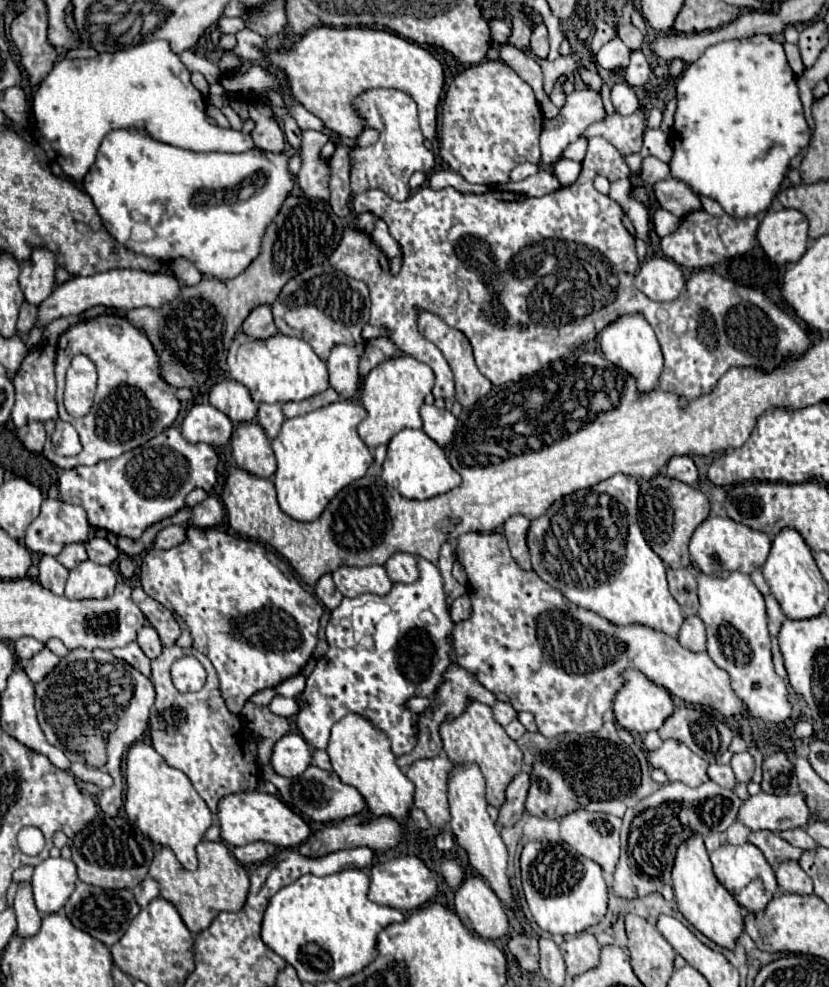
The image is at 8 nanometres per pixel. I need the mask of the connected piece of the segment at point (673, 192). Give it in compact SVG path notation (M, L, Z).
M673 177L655 183L653 197L663 209L671 211L675 217L685 217L687 213L701 209L701 201L697 199L697 195L683 181Z

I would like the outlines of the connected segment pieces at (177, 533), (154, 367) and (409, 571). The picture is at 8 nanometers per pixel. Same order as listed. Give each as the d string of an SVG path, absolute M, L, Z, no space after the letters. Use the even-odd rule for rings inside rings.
M171 525L171 527L165 527L165 529L157 535L155 547L157 547L157 549L171 549L171 547L183 543L183 541L185 541L185 527Z
M99 315L93 319L85 319L73 325L71 329L67 329L59 337L55 373L57 373L59 419L69 421L77 429L81 445L83 445L83 451L75 457L55 455L51 449L51 435L55 431L55 423L53 421L45 423L47 443L45 443L43 455L61 469L71 469L77 465L95 465L103 459L115 459L121 453L147 443L149 439L153 439L155 435L171 427L181 409L181 403L175 395L177 389L171 387L161 377L161 361L151 341L133 323L129 323L125 317L119 317L119 315ZM75 355L89 357L95 363L99 373L95 405L81 419L73 419L63 407L63 379L69 367L69 361Z
M395 553L385 563L387 575L393 583L413 583L419 577L417 559L409 553Z

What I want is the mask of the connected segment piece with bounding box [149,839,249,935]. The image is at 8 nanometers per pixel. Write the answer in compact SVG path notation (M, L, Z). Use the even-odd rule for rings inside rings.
M203 839L197 845L199 869L187 871L169 847L161 847L155 853L155 859L149 867L149 875L159 883L161 897L173 903L183 917L185 925L191 933L203 931L203 927L211 925L211 919L221 911L239 911L249 893L249 875L245 867L233 857L229 847L223 841L207 841Z

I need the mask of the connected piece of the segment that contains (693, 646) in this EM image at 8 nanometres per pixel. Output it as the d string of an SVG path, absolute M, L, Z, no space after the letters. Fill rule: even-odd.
M685 617L679 629L679 643L691 651L705 651L705 627L699 617Z

